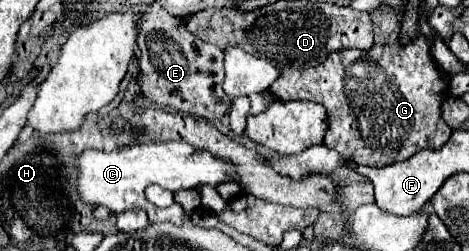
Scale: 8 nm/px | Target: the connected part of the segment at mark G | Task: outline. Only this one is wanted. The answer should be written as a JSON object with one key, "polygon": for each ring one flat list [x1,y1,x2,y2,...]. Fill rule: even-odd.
{"polygon":[[418,37,414,43,408,45,374,45,370,51,334,51,318,67,284,69,278,81,270,85,270,93,280,101,306,99,324,105,328,111,330,125,324,135,324,145,336,149,342,157,354,159,358,165,370,167,384,167,396,161,406,161,420,149,438,149,450,139,452,129,442,121,440,115,440,105,446,95,446,89,448,81,432,61,430,45,424,37]]}

